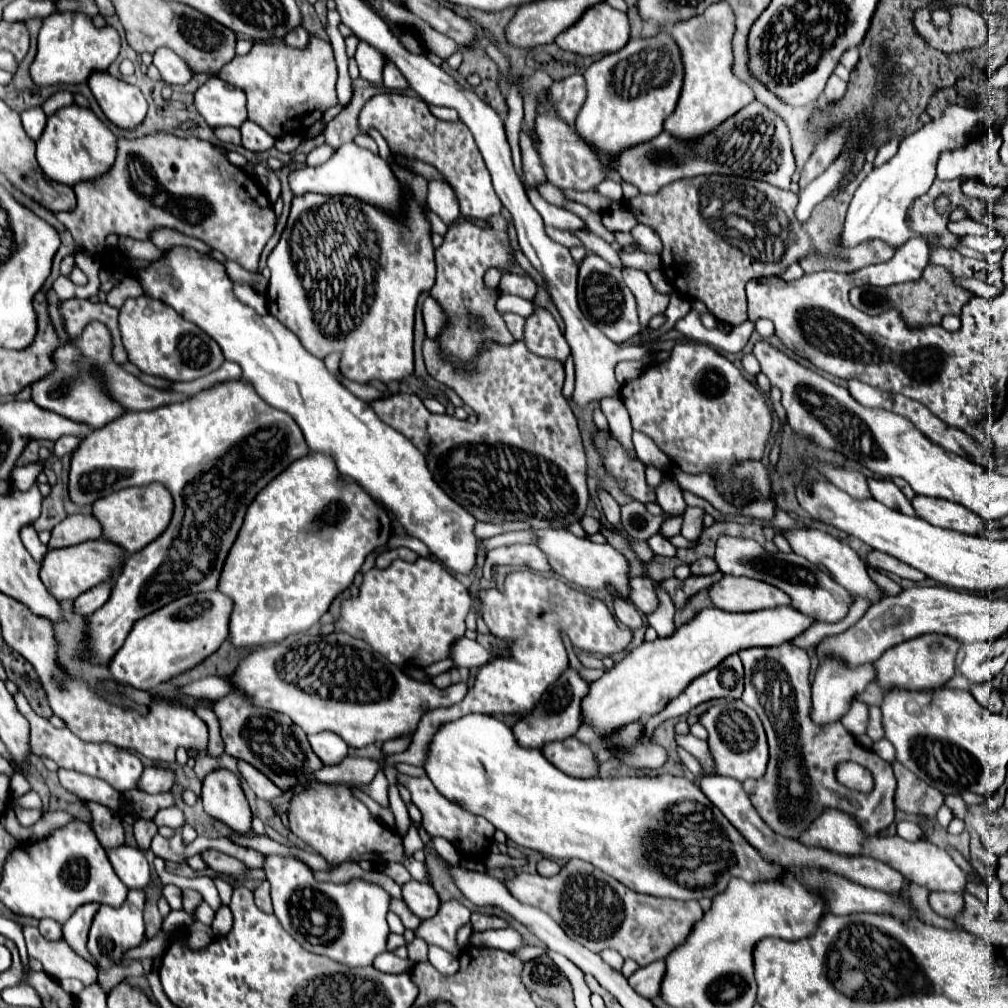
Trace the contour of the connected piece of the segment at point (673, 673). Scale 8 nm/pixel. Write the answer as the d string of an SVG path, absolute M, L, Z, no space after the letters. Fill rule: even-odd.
M791 605L761 609L751 613L725 613L715 607L701 609L691 621L677 627L673 635L651 643L641 643L629 651L611 671L591 683L589 695L583 699L583 719L593 725L599 735L607 735L623 725L657 715L675 699L695 677L717 667L725 657L749 647L777 647L793 641L809 629L815 619Z

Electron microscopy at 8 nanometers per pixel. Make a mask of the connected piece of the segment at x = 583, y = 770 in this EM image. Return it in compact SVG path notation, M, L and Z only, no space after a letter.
M563 739L559 743L545 743L541 753L551 761L557 769L571 777L595 777L599 765L593 759L593 751L589 745L579 743L579 739Z

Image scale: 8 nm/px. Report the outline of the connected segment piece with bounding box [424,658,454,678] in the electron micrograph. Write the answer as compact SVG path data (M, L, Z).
M447 658L445 660L434 663L429 667L426 667L424 671L429 677L433 678L437 676L439 673L447 671L452 667L454 667L454 662L450 658Z

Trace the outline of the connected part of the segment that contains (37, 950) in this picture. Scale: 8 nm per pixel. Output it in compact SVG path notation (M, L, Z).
M23 927L23 937L27 943L29 957L35 957L37 961L41 961L45 967L45 973L51 975L53 979L73 977L73 979L79 979L85 987L97 981L97 969L89 965L85 959L79 959L79 955L75 955L63 943L63 939L59 939L57 943L47 943L47 939L39 935L37 927Z

